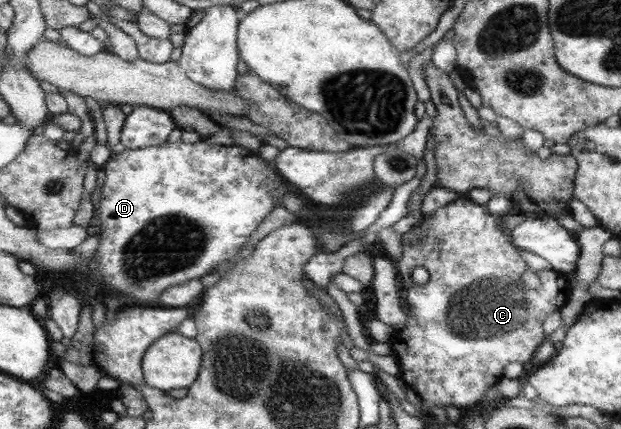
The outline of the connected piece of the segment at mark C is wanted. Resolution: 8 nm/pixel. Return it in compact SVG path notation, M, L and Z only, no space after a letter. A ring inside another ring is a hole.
M460 196L456 200L445 204L442 207L435 209L429 213L431 216L427 218L427 222L423 220L419 227L421 227L421 238L419 238L419 244L411 246L411 244L402 243L401 255L396 262L396 271L401 282L400 291L402 294L403 305L402 311L405 313L405 324L403 328L395 330L392 333L392 337L388 343L393 349L392 356L397 359L400 367L400 379L404 381L404 384L408 389L412 389L414 393L420 397L422 403L422 410L427 411L427 407L442 407L446 405L453 405L453 407L463 410L471 410L473 405L477 405L479 401L485 400L485 391L492 385L496 385L499 379L502 377L503 367L511 362L527 363L533 357L537 345L543 341L543 323L545 318L549 317L549 314L555 310L560 310L570 298L569 278L566 274L556 272L553 270L538 270L535 272L539 278L539 286L531 289L529 287L521 287L519 283L519 277L521 273L527 269L525 263L519 259L517 255L517 249L515 244L509 243L507 235L503 235L501 231L501 225L499 225L499 217L489 215L488 209L484 206L473 203L466 196ZM413 267L424 267L428 271L428 280L425 284L415 284L411 281L410 271Z

